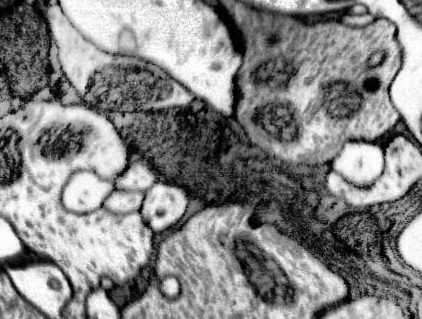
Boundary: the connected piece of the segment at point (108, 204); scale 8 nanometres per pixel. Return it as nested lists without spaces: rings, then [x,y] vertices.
[[[112,191],[102,207],[108,209],[110,213],[132,213],[138,211],[142,203],[142,191]]]

